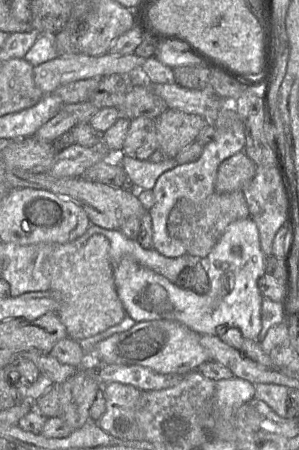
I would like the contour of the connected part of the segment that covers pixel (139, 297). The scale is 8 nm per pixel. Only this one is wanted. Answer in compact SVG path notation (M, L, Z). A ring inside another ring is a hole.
M248 217L232 222L204 258L210 281L210 289L206 294L182 289L132 257L124 257L113 265L113 280L126 314L136 323L171 320L199 334L210 335L223 335L228 329L237 328L244 338L257 340L262 328L263 299L258 280L266 273L266 260L260 245L258 227Z

